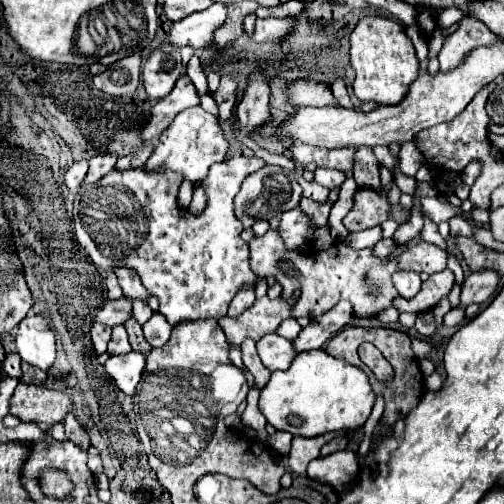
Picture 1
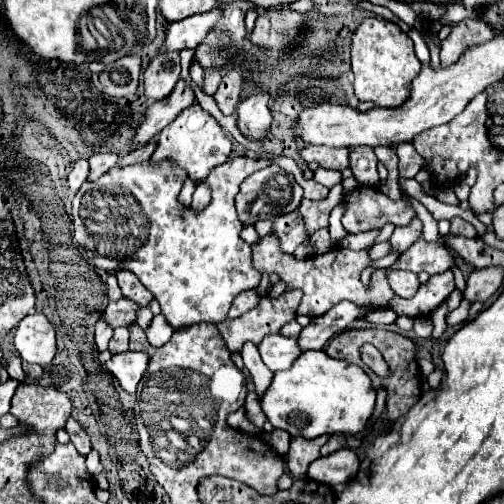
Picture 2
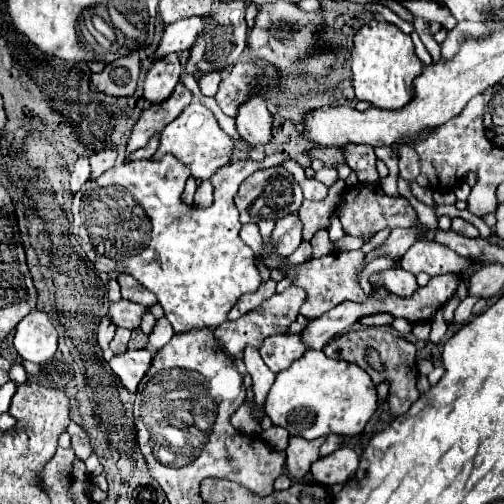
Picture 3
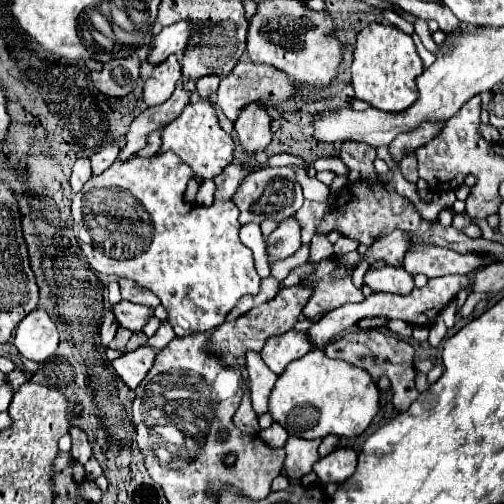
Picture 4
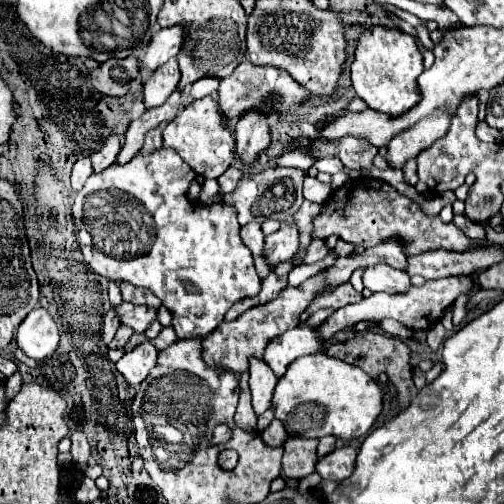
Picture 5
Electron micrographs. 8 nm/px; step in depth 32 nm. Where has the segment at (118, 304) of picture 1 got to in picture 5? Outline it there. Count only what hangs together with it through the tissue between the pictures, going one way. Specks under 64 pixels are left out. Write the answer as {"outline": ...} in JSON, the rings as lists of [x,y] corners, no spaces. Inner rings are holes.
{"outline":[[[122,302],[120,306],[116,306],[116,312],[120,314],[122,324],[134,328],[134,332],[146,332],[148,326],[156,320],[156,308],[150,306],[136,306]]]}

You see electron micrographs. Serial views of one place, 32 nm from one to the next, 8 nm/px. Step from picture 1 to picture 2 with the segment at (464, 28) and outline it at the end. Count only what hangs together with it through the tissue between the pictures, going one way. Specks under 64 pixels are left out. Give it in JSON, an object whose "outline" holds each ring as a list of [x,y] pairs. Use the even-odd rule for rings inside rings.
{"outline":[[[462,20],[462,22],[458,22],[452,28],[452,32],[448,34],[448,38],[442,42],[442,50],[440,50],[442,64],[450,66],[452,62],[456,62],[460,58],[460,52],[468,44],[482,44],[484,40],[490,40],[492,34],[494,34],[494,30],[482,20]]]}

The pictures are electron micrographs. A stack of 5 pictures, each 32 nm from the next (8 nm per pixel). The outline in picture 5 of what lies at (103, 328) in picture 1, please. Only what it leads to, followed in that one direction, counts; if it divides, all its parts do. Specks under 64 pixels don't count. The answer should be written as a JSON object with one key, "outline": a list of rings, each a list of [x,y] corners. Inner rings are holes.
{"outline":[[[112,308],[112,310],[104,316],[104,330],[102,330],[102,336],[104,336],[104,342],[106,342],[106,344],[114,338],[118,326],[120,326],[120,316],[116,316],[116,310]]]}

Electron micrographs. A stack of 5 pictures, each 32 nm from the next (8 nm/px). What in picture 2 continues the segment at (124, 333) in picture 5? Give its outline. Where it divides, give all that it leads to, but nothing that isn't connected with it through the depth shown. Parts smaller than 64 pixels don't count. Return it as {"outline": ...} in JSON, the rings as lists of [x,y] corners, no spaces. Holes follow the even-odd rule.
{"outline":[[[116,328],[116,330],[114,330],[114,336],[112,336],[112,340],[110,340],[110,352],[112,352],[112,354],[126,352],[126,350],[128,350],[128,338],[130,338],[128,328]]]}

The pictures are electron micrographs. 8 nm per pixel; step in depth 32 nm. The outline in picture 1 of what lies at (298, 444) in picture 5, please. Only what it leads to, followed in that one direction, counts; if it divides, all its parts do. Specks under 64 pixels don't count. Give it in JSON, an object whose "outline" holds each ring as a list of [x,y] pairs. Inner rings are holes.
{"outline":[[[330,432],[330,434],[324,434],[324,436],[316,436],[312,440],[308,438],[302,438],[302,436],[296,436],[292,438],[292,448],[290,448],[290,454],[288,454],[288,466],[292,470],[294,476],[304,476],[306,474],[306,466],[320,456],[320,448],[330,442],[332,438],[336,436],[336,432]]]}

